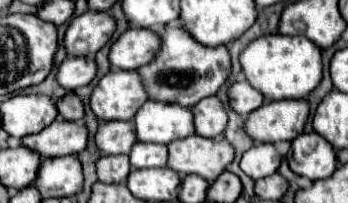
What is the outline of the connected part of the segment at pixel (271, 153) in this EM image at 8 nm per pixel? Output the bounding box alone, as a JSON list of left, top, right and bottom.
[240,144,282,180]

